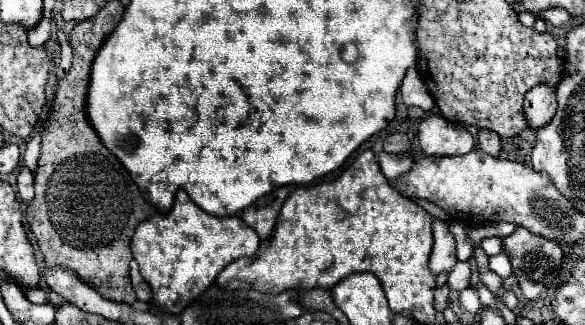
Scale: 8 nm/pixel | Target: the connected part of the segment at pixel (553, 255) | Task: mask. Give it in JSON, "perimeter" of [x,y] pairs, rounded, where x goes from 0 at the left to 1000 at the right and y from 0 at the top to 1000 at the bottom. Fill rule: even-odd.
{"perimeter":[[[887,695],[874,726],[867,726],[867,769],[863,775],[874,794],[877,843],[884,849],[891,898],[901,923],[921,923],[925,911],[949,911],[949,898],[959,880],[956,825],[959,825],[959,800],[962,800],[962,769],[952,745],[925,732],[911,714],[904,714],[901,702]]]}

